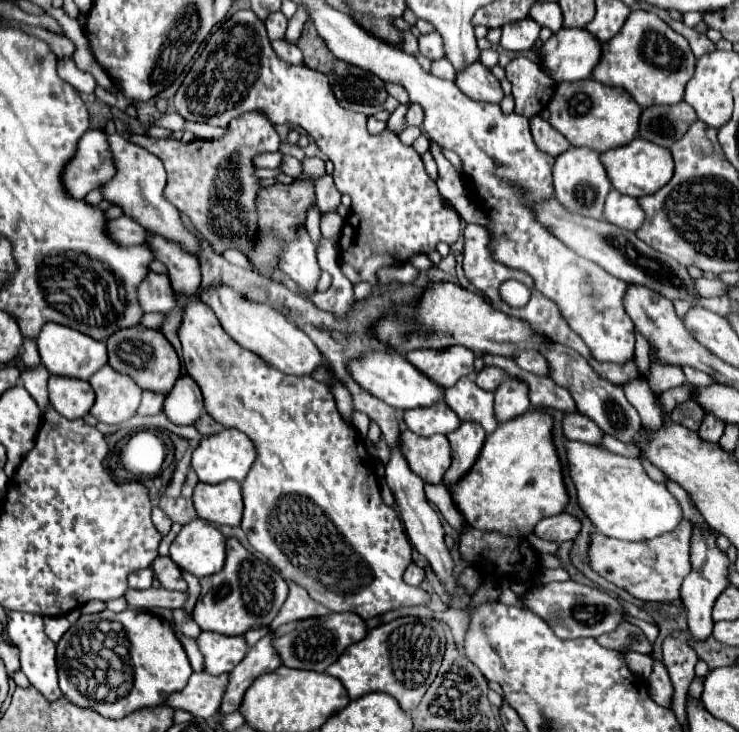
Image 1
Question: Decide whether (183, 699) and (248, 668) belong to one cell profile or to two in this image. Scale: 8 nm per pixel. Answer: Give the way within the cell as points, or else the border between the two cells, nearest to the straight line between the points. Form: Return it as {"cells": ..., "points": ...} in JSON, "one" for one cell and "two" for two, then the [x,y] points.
{"cells":"two","points":[[218,714],[218,706],[221,706],[222,694],[224,694],[226,684],[228,682],[228,674]]}

